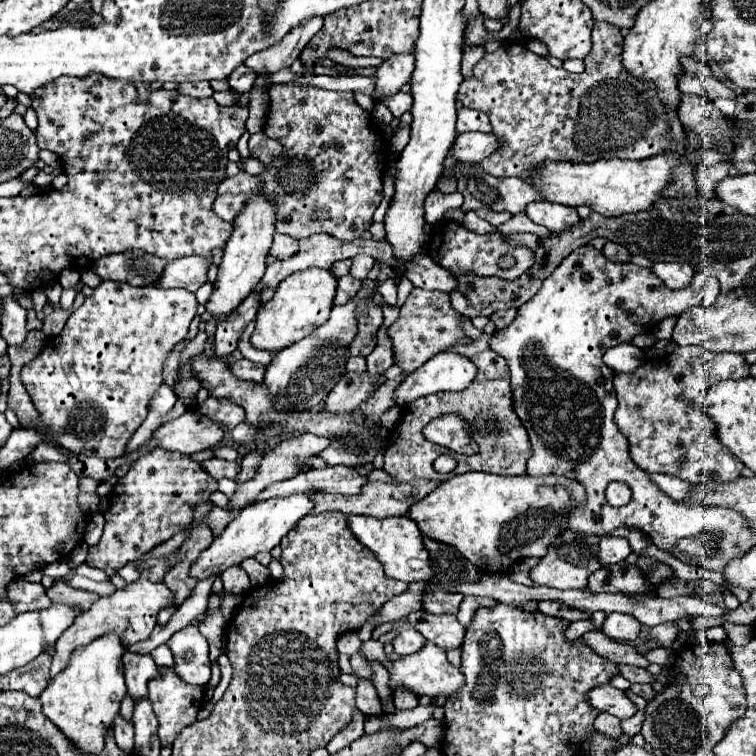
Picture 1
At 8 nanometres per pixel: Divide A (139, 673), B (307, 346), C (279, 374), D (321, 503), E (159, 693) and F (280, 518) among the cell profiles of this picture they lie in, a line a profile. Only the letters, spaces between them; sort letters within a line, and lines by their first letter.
A
B C
D
E
F

